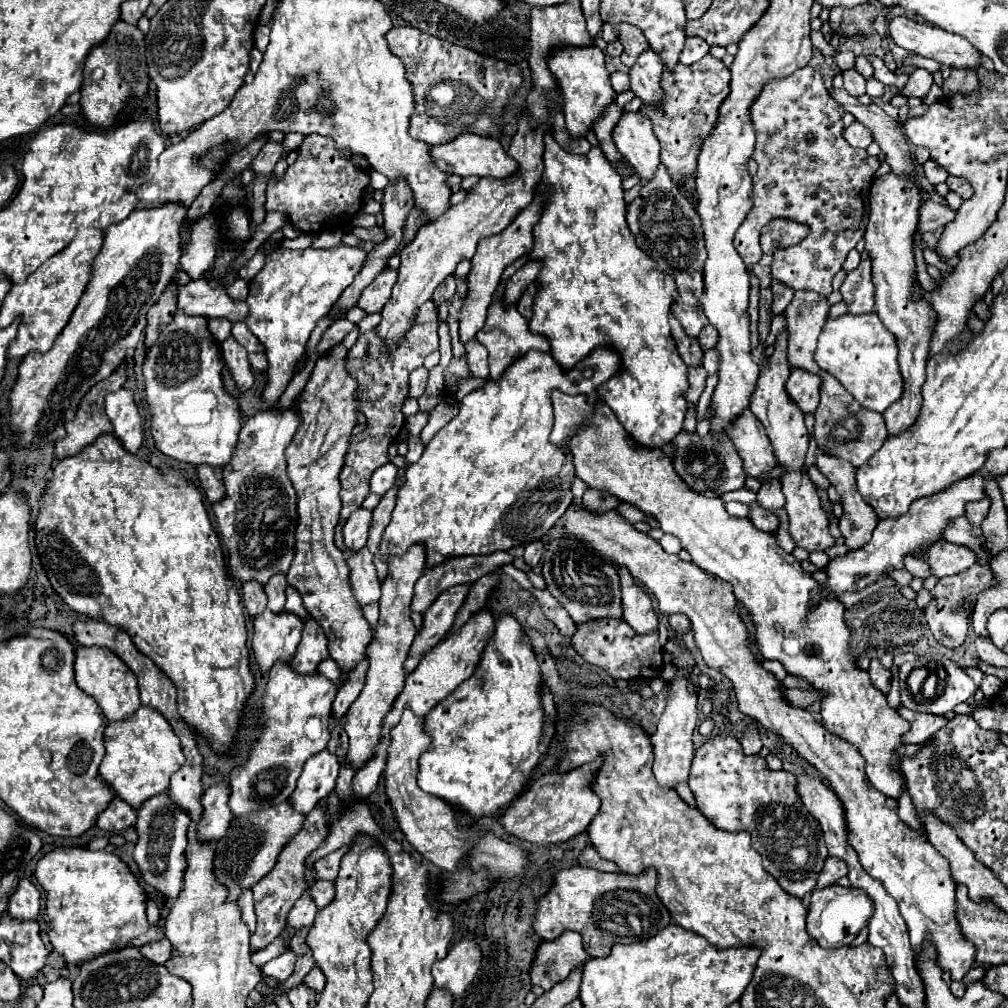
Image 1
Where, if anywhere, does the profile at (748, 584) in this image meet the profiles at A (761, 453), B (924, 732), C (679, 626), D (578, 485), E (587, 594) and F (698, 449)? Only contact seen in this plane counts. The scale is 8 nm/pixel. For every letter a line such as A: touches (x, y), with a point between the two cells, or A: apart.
A: apart
B: touches (907, 721)
C: apart
D: touches (582, 480)
E: apart
F: touches (687, 484)

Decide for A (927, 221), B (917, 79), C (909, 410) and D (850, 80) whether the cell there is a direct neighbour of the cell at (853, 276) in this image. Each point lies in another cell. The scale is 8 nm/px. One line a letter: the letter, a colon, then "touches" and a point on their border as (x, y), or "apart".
A: apart
B: apart
C: touches (872, 283)
D: apart

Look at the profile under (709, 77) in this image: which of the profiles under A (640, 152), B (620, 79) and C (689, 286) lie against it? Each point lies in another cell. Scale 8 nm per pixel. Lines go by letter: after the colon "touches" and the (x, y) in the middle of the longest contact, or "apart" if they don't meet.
A: touches (654, 134)
B: apart
C: touches (676, 185)

